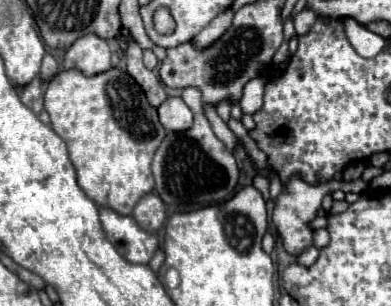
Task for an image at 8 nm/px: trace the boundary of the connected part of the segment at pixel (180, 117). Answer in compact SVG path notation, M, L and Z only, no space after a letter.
M168 98L158 108L160 124L166 128L166 132L182 132L190 128L192 124L192 112L184 104L182 98Z

